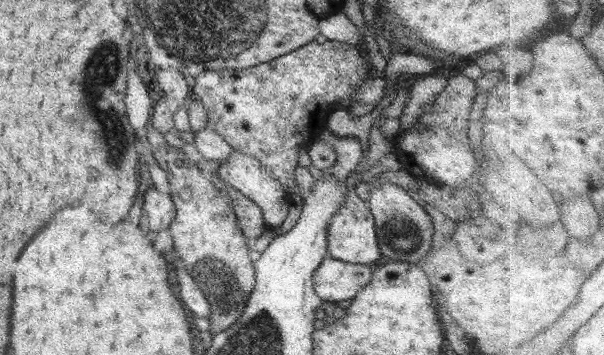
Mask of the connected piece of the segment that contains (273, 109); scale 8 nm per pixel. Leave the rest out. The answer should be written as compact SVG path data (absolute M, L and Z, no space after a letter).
M326 40L322 44L314 41L254 67L204 71L195 79L191 101L199 101L205 106L206 126L214 128L233 150L256 156L261 165L270 170L278 178L278 182L282 182L284 190L292 195L297 192L295 169L298 167L299 150L308 149L308 144L327 128L330 113L342 107L342 104L349 107L357 103L356 99L352 100L352 94L374 74L369 58L359 46L342 41Z

